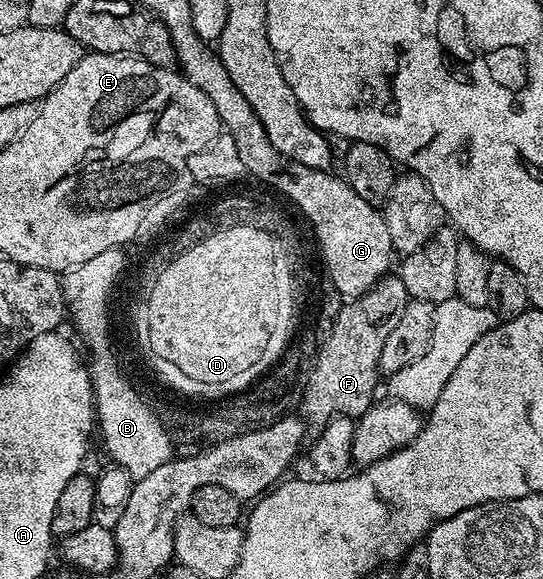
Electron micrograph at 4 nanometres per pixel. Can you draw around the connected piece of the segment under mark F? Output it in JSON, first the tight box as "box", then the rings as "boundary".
{"box":[301,274,408,430],"boundary":[[[388,274],[382,276],[364,296],[357,296],[353,302],[345,305],[346,312],[337,314],[339,324],[334,324],[335,335],[328,340],[327,347],[318,345],[313,363],[305,376],[305,387],[301,392],[301,408],[303,404],[301,416],[310,427],[312,424],[315,430],[323,429],[335,416],[352,418],[364,416],[372,404],[376,403],[375,387],[378,386],[379,379],[381,379],[379,370],[381,346],[385,346],[385,338],[389,338],[389,333],[397,327],[397,322],[405,310],[408,299],[405,282],[401,282],[398,274]]]}

